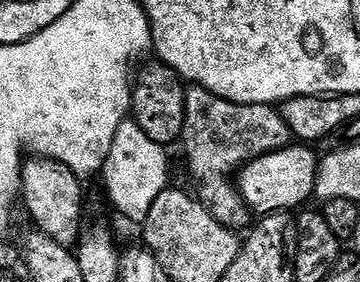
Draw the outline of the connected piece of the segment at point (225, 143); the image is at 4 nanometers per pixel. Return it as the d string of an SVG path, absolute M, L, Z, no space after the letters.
M199 87L185 94L178 138L186 161L202 185L199 201L205 209L228 209L237 204L233 190L225 191L227 176L262 155L274 153L291 140L289 129L277 108L270 105L242 105L213 96Z

